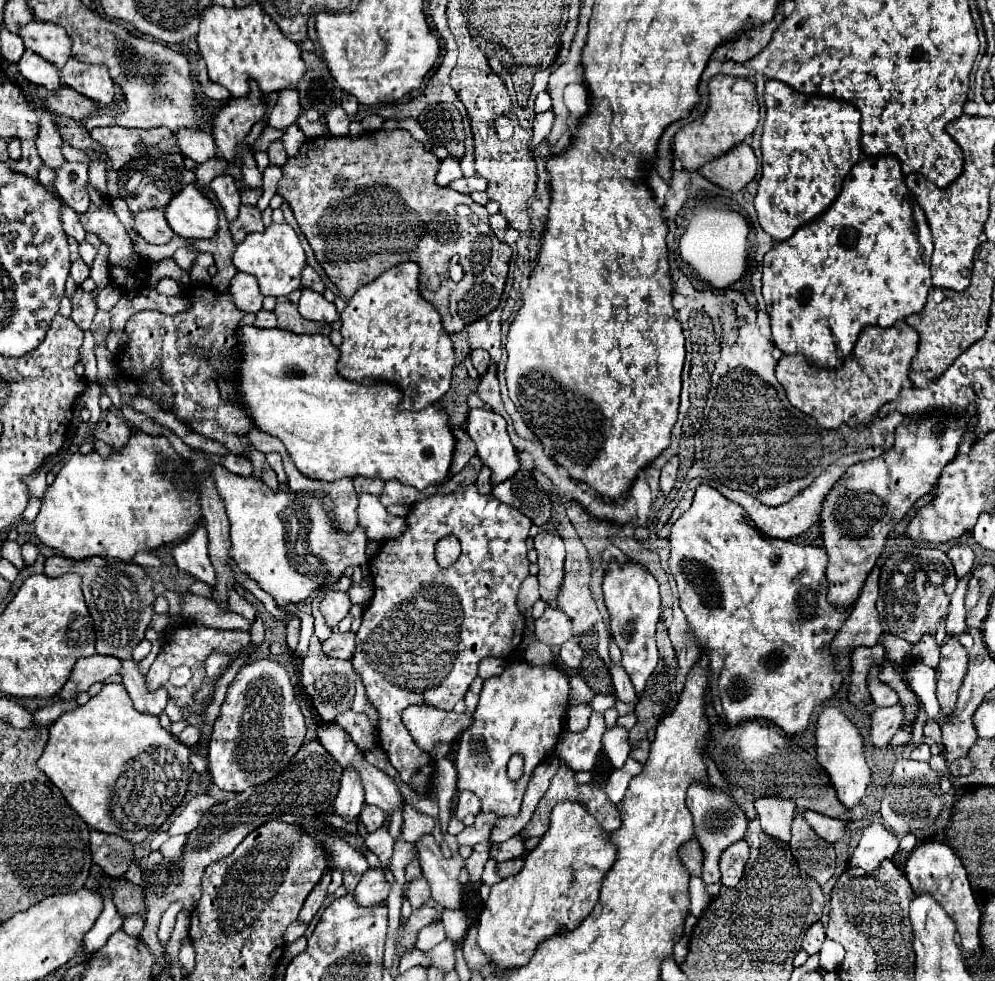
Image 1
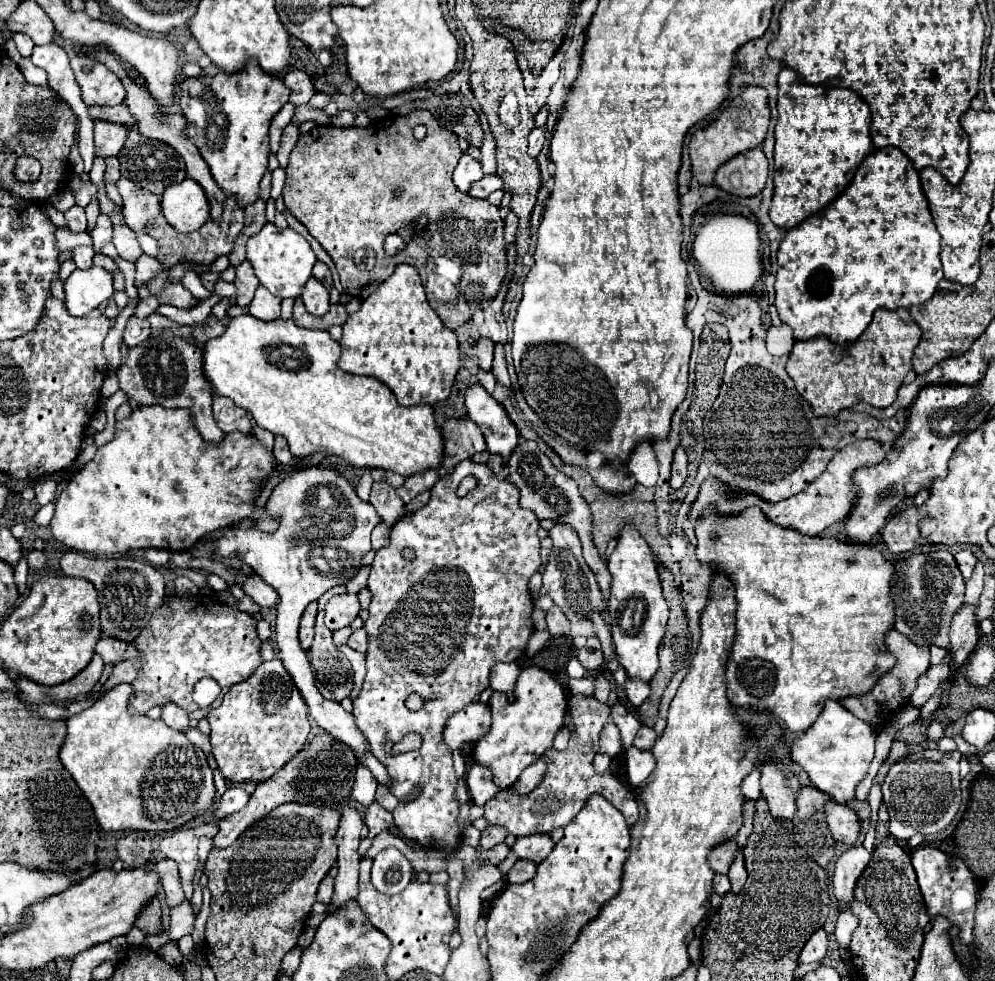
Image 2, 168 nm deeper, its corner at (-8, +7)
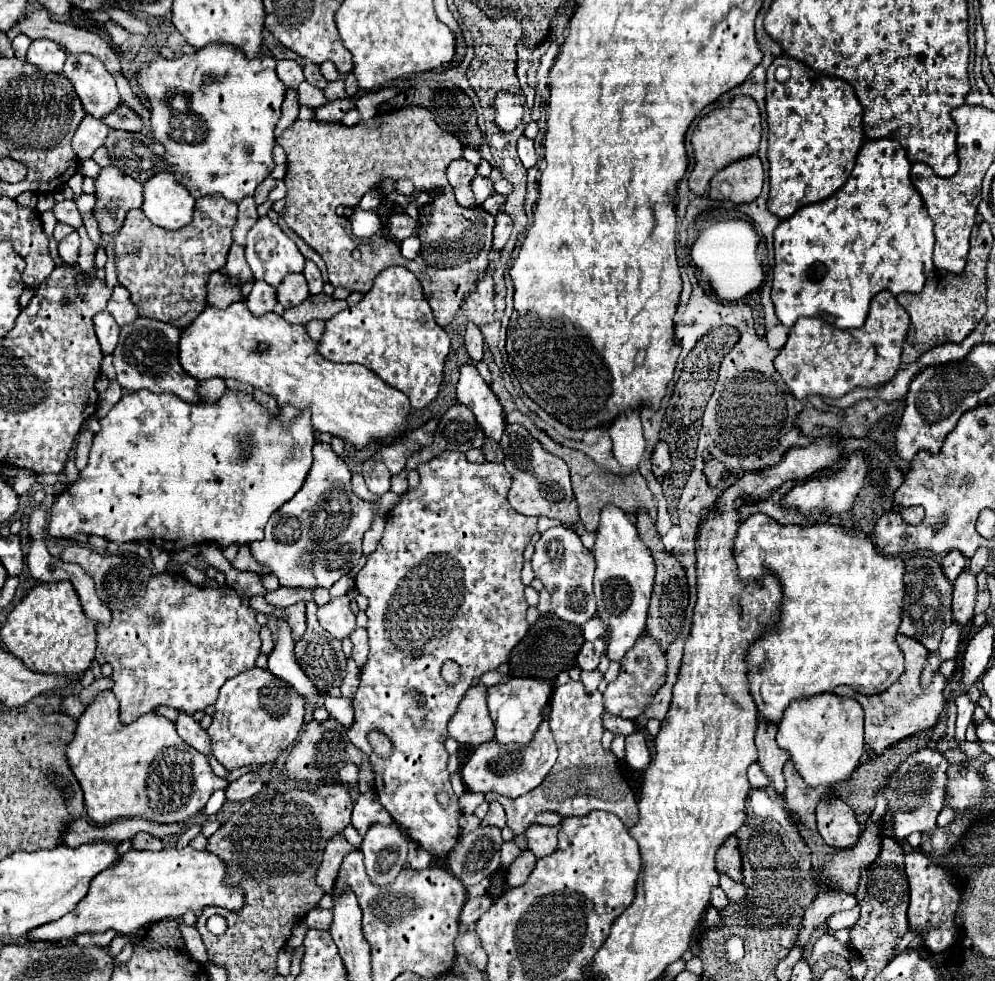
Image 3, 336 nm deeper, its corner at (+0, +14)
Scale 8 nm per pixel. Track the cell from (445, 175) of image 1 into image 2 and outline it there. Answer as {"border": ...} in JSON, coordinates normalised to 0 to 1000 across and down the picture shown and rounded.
{"border":[[[466,157],[456,173],[456,190],[462,194],[462,196],[470,196],[472,190],[480,183],[484,183],[486,175],[484,175],[484,169],[480,163],[476,163],[474,159]]]}

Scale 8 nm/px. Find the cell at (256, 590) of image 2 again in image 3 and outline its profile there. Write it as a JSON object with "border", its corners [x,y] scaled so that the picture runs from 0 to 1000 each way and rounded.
{"border":[[[281,598],[277,602],[269,602],[265,609],[267,609],[267,613],[273,619],[291,619],[297,613],[312,613],[314,611],[314,602],[295,602],[295,600]]]}

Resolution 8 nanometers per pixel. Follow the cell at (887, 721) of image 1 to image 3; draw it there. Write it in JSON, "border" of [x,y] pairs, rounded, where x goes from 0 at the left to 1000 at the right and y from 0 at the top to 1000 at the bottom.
{"border":[[[957,635],[951,643],[949,643],[949,649],[945,653],[945,660],[943,660],[943,670],[947,674],[955,674],[961,670],[963,666],[963,657],[965,657],[965,637]]]}

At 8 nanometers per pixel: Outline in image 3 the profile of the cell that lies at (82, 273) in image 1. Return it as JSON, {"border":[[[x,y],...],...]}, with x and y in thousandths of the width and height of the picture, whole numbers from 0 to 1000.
{"border":[[[70,238],[58,248],[58,260],[64,264],[64,268],[74,270],[78,266],[78,256],[80,256],[80,242],[78,238]]]}

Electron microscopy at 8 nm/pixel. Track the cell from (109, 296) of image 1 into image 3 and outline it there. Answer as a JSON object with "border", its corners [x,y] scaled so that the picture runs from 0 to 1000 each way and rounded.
{"border":[[[103,317],[103,319],[94,321],[94,337],[96,337],[96,344],[101,348],[103,360],[105,362],[113,360],[115,354],[117,354],[117,348],[119,348],[121,333],[119,333],[119,329],[115,327],[115,323],[109,317]]]}

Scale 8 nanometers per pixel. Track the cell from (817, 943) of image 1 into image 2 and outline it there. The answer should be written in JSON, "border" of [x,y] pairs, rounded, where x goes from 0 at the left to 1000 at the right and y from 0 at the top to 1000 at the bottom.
{"border":[[[824,946],[824,948],[810,960],[810,964],[806,966],[806,970],[804,970],[804,975],[802,975],[802,981],[804,981],[804,983],[824,981],[824,979],[828,977],[830,968],[832,968],[832,954],[830,954],[830,950]]]}

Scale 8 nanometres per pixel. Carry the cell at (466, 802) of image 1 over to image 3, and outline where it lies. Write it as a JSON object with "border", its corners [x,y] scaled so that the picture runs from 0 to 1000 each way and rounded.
{"border":[[[545,735],[531,764],[515,764],[515,759],[498,759],[496,755],[482,757],[480,761],[476,761],[476,768],[470,774],[470,778],[464,782],[462,790],[466,794],[466,800],[476,808],[496,806],[501,810],[509,810],[517,814],[541,802],[549,792],[549,788],[559,778],[559,772],[561,772],[561,766],[559,766],[559,757],[555,755],[551,735]]]}

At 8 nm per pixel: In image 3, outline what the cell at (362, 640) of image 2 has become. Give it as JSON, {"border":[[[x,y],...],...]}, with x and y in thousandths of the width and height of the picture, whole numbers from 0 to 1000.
{"border":[[[364,639],[356,641],[354,647],[352,647],[352,653],[354,653],[354,657],[356,657],[354,670],[356,670],[358,678],[364,680],[364,678],[366,678],[366,672],[368,672],[368,668],[370,668],[370,649],[368,649],[368,641],[364,641]]]}

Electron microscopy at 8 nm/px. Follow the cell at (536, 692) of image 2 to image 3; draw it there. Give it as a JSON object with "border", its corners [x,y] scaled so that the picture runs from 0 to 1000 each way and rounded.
{"border":[[[511,690],[509,696],[490,700],[490,723],[492,731],[498,739],[498,757],[519,757],[523,761],[531,761],[535,757],[535,751],[545,737],[545,725],[551,719],[555,708],[555,700],[549,694],[541,694],[535,690]]]}

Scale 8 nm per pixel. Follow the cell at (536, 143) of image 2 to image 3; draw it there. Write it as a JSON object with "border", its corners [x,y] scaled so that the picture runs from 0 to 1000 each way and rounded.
{"border":[[[527,138],[521,142],[521,160],[525,162],[525,168],[529,172],[533,172],[533,170],[539,168],[539,150],[537,150],[535,142],[531,142]]]}

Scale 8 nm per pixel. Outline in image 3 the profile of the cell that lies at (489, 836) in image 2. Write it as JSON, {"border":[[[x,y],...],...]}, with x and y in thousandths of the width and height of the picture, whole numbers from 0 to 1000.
{"border":[[[492,819],[492,827],[488,829],[484,841],[496,841],[496,843],[507,843],[509,841],[509,831],[507,831],[507,825],[503,819]]]}

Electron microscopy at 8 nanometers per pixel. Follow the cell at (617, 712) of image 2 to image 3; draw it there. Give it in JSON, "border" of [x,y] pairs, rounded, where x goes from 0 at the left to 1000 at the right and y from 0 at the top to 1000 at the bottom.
{"border":[[[647,645],[647,649],[639,653],[635,664],[631,664],[631,670],[627,670],[623,690],[617,696],[611,696],[607,704],[609,725],[625,733],[639,733],[641,729],[647,727],[649,719],[653,717],[653,710],[661,704],[661,700],[667,694],[669,694],[669,666],[663,660],[659,660],[659,655]]]}

